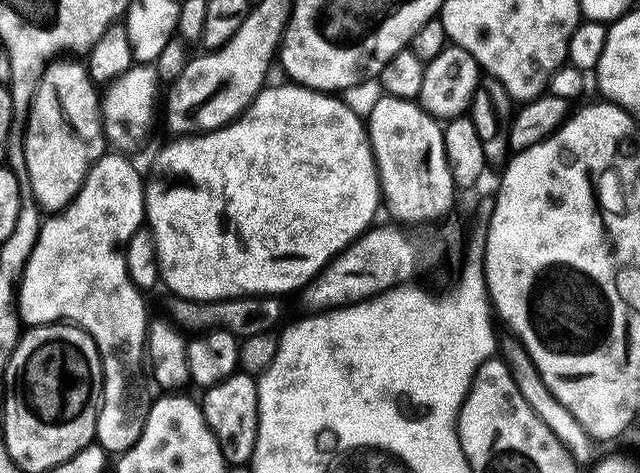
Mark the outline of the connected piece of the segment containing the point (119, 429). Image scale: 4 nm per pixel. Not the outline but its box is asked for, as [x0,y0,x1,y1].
[18,152,154,455]

